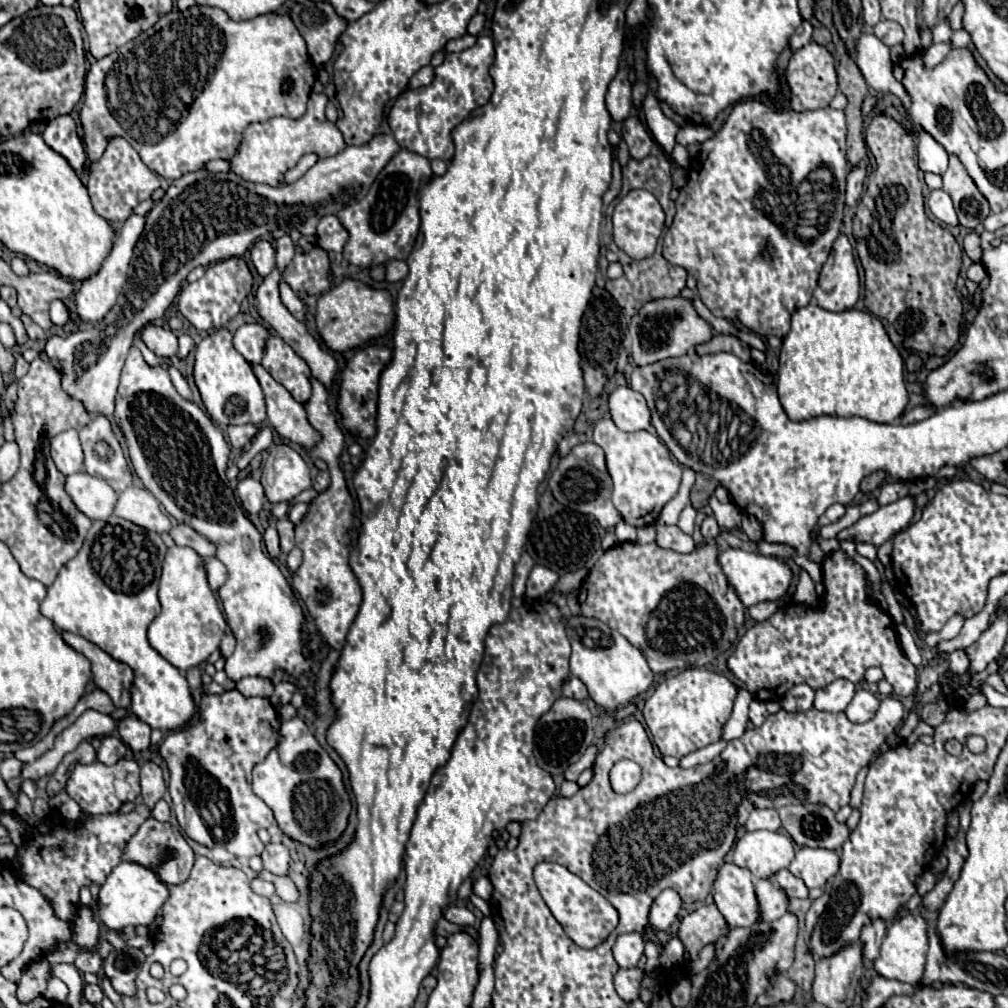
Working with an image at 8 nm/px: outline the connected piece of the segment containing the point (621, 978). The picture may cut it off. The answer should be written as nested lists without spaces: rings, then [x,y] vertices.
[[[620,969],[614,977],[614,987],[616,987],[616,993],[626,1001],[626,1003],[632,1003],[640,997],[640,981],[642,981],[642,973],[640,969]]]

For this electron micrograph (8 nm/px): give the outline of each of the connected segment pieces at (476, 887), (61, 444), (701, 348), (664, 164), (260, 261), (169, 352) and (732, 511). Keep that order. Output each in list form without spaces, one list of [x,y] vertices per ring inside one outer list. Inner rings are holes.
[[[478,877],[478,879],[472,883],[472,893],[478,895],[478,897],[482,897],[484,901],[488,901],[490,895],[492,895],[492,883],[490,883],[486,877]]]
[[[68,429],[58,433],[50,443],[50,455],[60,473],[78,473],[82,469],[82,447],[78,441],[78,431]]]
[[[714,335],[708,343],[702,343],[696,347],[698,355],[708,355],[708,353],[720,353],[720,351],[728,351],[734,353],[736,357],[740,357],[742,361],[752,361],[750,357],[750,347],[744,345],[738,337],[734,335]]]
[[[662,151],[656,155],[648,155],[640,161],[630,157],[630,161],[622,167],[622,195],[632,189],[646,189],[654,193],[666,215],[665,226],[670,227],[676,213],[676,205],[670,199],[670,163]]]
[[[256,241],[250,249],[250,259],[256,269],[256,273],[264,279],[274,269],[274,247],[270,241]]]
[[[148,323],[140,329],[140,339],[158,357],[174,357],[178,351],[178,339],[166,327],[158,327],[158,325]]]
[[[713,495],[712,499],[709,500],[709,505],[714,519],[718,521],[718,525],[722,529],[734,529],[734,527],[740,525],[742,513],[740,513],[740,509],[734,503],[720,503]]]

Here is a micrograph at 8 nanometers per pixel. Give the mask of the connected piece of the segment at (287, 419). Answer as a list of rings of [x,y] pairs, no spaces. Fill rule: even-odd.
[[[254,367],[254,375],[266,395],[266,407],[268,407],[268,423],[286,439],[312,447],[320,435],[312,429],[312,425],[306,421],[304,405],[294,401],[294,397],[270,377],[270,373],[262,367]]]

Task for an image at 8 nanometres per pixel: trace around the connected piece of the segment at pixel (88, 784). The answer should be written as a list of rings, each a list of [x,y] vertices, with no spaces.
[[[120,759],[118,763],[114,765],[104,765],[100,761],[94,761],[90,765],[76,765],[64,791],[78,801],[78,805],[84,809],[84,811],[92,811],[92,815],[102,815],[102,813],[116,813],[118,807],[122,805],[122,801],[116,797],[116,787],[114,787],[114,781],[120,779],[120,781],[126,781],[130,785],[130,791],[128,791],[128,801],[134,801],[138,795],[140,795],[140,783],[138,783],[138,771],[140,767],[136,765],[136,761],[132,759]]]

